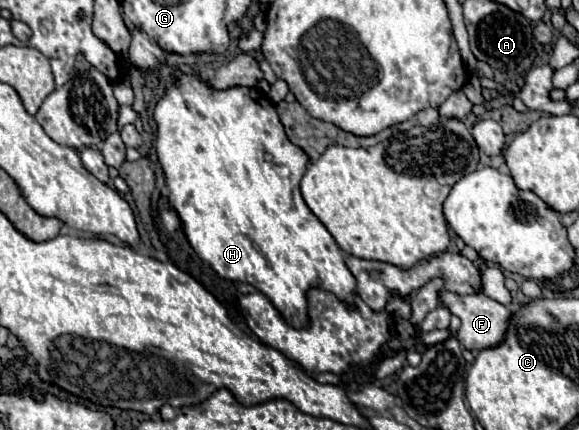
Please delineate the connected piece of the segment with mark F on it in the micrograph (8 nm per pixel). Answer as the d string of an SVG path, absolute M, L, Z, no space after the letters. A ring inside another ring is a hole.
M441 293L441 299L445 303L445 307L449 307L449 311L453 315L457 315L461 319L461 327L457 331L457 339L459 343L467 349L467 351L481 351L481 349L491 349L503 343L509 321L511 321L511 311L509 307L497 303L495 299L483 295L483 293L475 293L475 295L455 295L455 293Z

